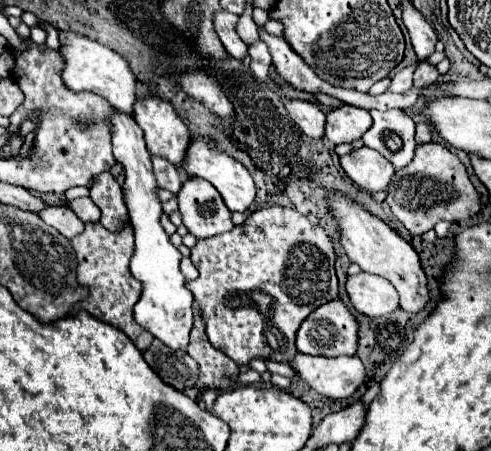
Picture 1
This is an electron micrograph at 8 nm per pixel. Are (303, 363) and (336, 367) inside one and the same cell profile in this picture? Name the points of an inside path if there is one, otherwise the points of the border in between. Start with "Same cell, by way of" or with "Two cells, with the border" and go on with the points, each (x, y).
Same cell, by way of (307, 368)

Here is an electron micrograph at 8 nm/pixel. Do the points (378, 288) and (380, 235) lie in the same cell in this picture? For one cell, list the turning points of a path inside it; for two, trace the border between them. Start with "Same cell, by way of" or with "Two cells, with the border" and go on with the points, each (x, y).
Two cells, with the border (362, 271), (380, 276), (393, 284), (400, 296), (399, 307)

